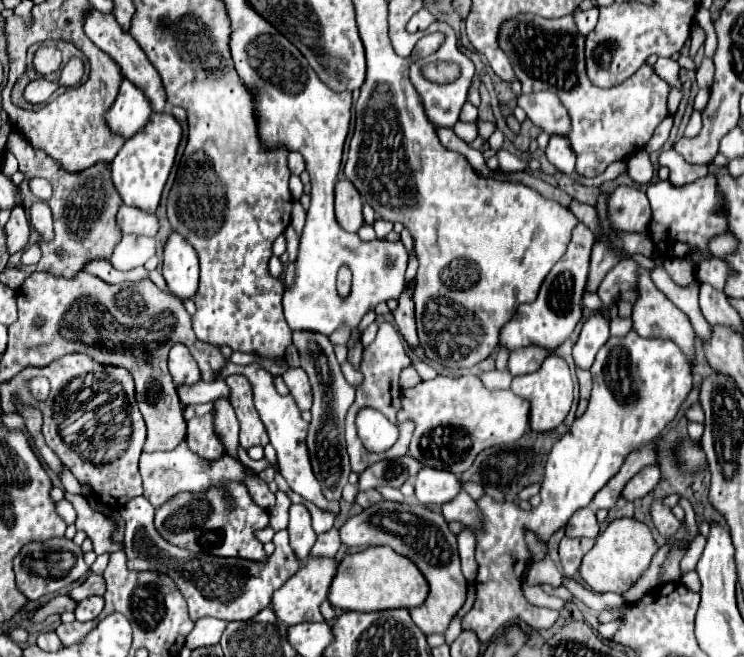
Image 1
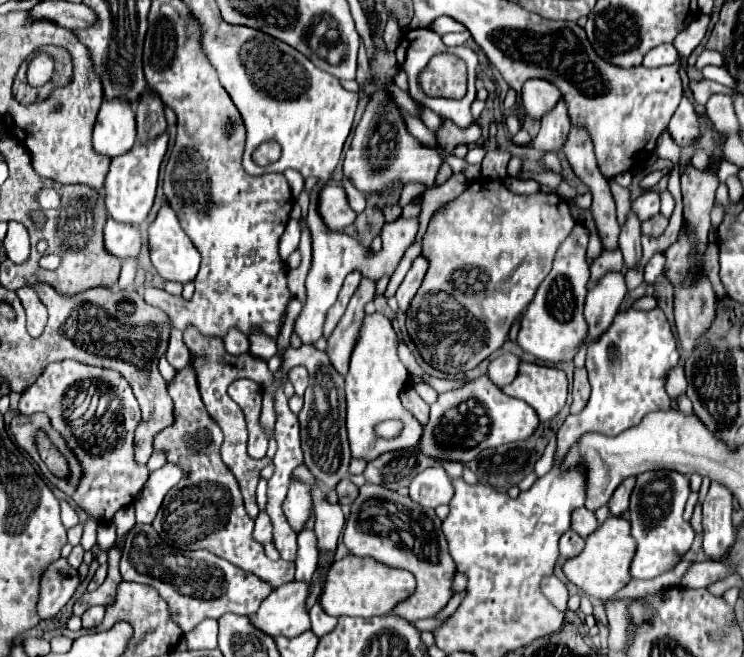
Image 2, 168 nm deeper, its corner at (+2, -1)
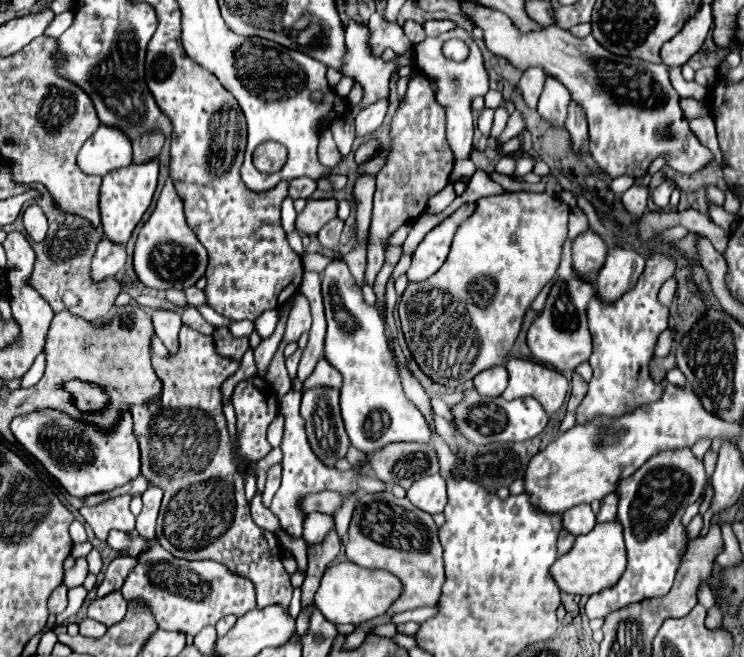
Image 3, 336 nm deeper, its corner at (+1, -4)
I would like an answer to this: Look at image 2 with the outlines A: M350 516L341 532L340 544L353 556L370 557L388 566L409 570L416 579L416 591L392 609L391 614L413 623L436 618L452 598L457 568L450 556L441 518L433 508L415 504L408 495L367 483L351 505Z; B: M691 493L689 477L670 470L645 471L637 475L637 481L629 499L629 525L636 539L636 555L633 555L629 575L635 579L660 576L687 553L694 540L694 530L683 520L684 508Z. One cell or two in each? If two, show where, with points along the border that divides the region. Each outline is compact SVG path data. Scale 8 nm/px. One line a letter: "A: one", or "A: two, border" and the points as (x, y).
A: one
B: one

